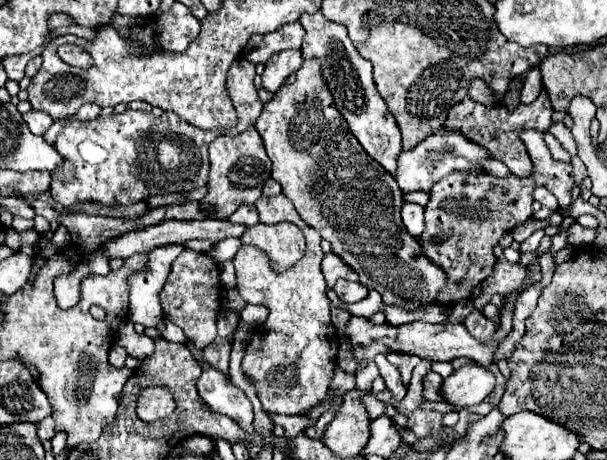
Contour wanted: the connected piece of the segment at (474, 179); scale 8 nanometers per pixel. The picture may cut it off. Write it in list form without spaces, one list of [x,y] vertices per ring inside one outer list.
[[[525,130],[521,132],[521,138],[529,138],[529,154],[535,154],[535,168],[531,176],[509,176],[507,180],[499,180],[493,174],[453,174],[433,186],[431,200],[425,206],[425,232],[419,236],[419,244],[421,252],[447,274],[447,282],[437,296],[439,306],[451,306],[459,300],[467,300],[473,294],[473,288],[493,272],[497,262],[493,248],[499,244],[499,238],[532,217],[533,188],[545,186],[549,192],[559,194],[561,208],[571,204],[571,188],[575,184],[571,164],[559,162],[551,156],[541,132]]]

